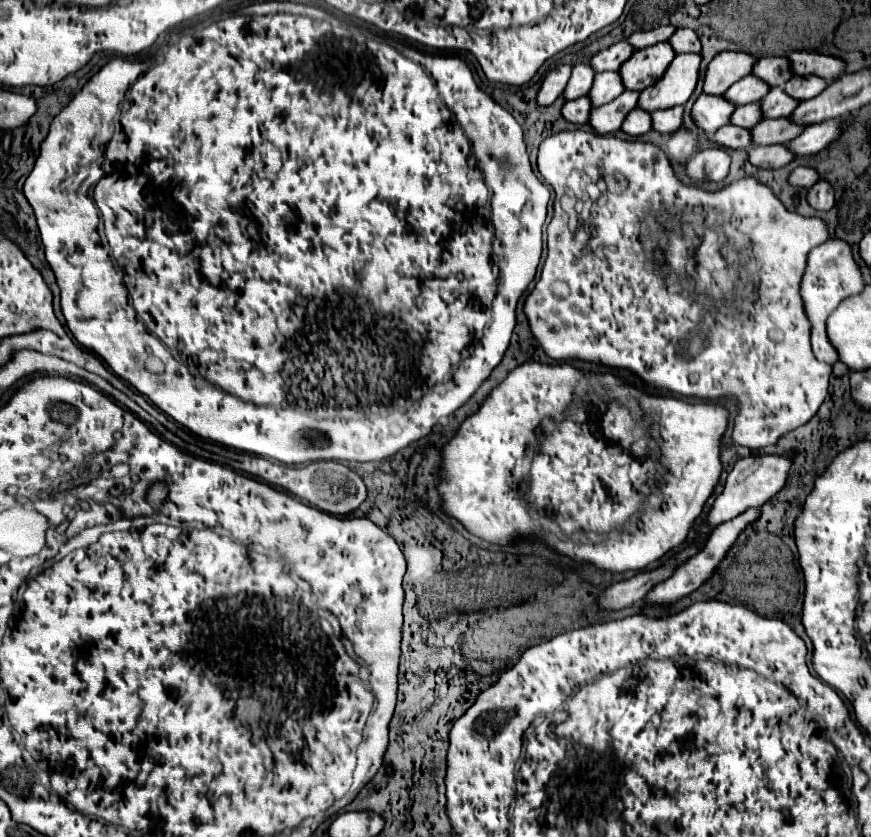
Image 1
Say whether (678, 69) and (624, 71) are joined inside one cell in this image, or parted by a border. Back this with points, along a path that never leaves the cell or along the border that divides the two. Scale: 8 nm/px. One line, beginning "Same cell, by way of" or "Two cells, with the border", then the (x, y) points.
Two cells, with the border (640, 93), (645, 88), (656, 84), (659, 78), (665, 75), (665, 70), (676, 55)

